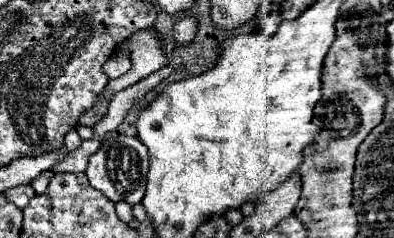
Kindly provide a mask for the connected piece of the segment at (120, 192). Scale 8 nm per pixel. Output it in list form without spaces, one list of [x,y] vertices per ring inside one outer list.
[[[117,135],[113,139],[105,139],[99,151],[89,159],[87,171],[85,171],[89,183],[93,189],[101,191],[109,201],[119,203],[127,201],[129,205],[141,203],[145,195],[145,183],[147,183],[147,147],[137,137],[125,137]]]

